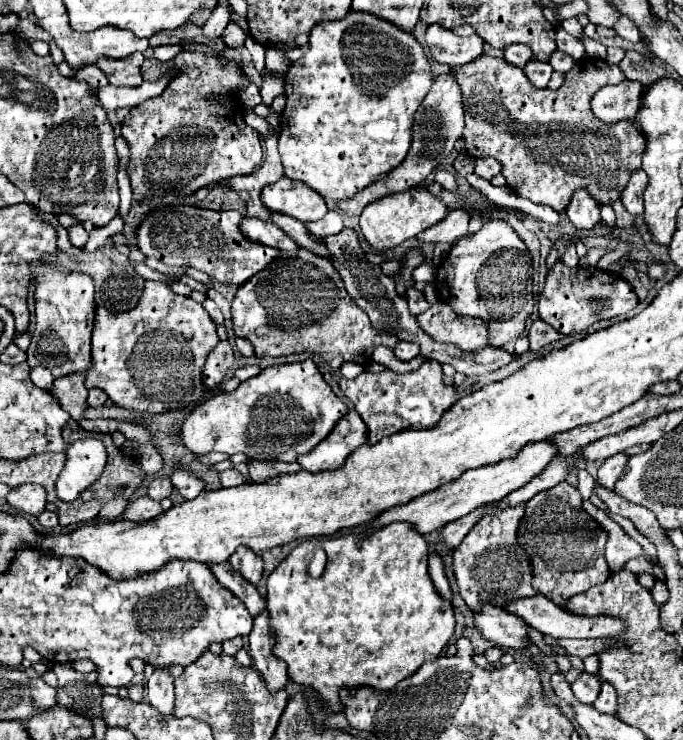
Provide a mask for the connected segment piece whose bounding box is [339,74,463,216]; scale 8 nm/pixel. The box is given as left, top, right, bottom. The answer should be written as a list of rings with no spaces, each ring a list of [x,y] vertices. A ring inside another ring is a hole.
[[[441,74],[433,82],[429,94],[425,96],[425,100],[421,104],[421,110],[415,116],[413,142],[411,142],[405,162],[401,166],[397,166],[397,170],[393,170],[393,174],[387,174],[383,180],[377,180],[377,182],[373,182],[373,186],[367,186],[365,190],[361,190],[361,194],[355,194],[355,198],[339,202],[339,208],[345,210],[349,216],[359,216],[367,204],[371,204],[383,196],[419,186],[427,178],[427,174],[453,150],[453,144],[461,138],[461,130],[463,130],[461,90],[451,74]]]

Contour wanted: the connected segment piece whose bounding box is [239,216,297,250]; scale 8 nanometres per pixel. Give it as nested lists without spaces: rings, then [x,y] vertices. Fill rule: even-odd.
[[[243,216],[239,228],[241,228],[241,234],[251,242],[273,246],[277,250],[297,250],[297,244],[273,222],[263,222],[259,218]]]

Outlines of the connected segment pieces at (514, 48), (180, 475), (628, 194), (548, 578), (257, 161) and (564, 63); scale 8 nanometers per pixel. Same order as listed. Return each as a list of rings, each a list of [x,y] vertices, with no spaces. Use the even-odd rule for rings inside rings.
[[[509,44],[509,46],[505,46],[503,52],[505,52],[503,54],[505,62],[511,66],[517,66],[517,68],[525,66],[525,62],[531,60],[531,50],[525,44]]]
[[[179,464],[173,474],[171,474],[171,482],[173,486],[179,490],[179,494],[187,500],[197,498],[203,490],[205,490],[205,482],[201,478],[197,478],[193,472],[189,472],[183,464]]]
[[[633,170],[623,194],[621,194],[621,202],[627,208],[627,212],[631,212],[633,216],[643,214],[643,190],[647,186],[647,174],[643,170]]]
[[[561,482],[561,486],[553,486],[553,490],[545,490],[545,494],[537,494],[537,498],[531,498],[525,506],[525,516],[519,526],[519,540],[525,546],[525,550],[531,554],[533,562],[533,586],[553,600],[557,606],[565,606],[571,596],[585,592],[589,586],[603,584],[609,580],[611,570],[605,562],[605,542],[607,532],[599,528],[599,522],[593,520],[581,506],[581,494],[575,486],[569,482]]]
[[[185,48],[169,62],[147,58],[141,66],[143,80],[149,82],[157,82],[171,70],[179,72],[169,80],[163,94],[131,108],[123,120],[121,134],[131,148],[129,178],[135,200],[157,192],[157,186],[165,192],[191,194],[219,180],[253,174],[263,162],[259,132],[245,124],[237,98],[239,90],[251,84],[239,64],[221,54],[207,56]],[[211,94],[217,98],[211,98]]]
[[[555,50],[555,52],[551,54],[551,58],[549,58],[549,64],[551,64],[553,70],[557,70],[557,72],[569,72],[569,70],[573,68],[575,60],[573,60],[571,56],[567,56],[565,52]]]

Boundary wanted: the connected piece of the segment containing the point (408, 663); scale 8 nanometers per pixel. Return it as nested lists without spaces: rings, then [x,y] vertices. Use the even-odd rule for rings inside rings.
[[[391,522],[367,538],[347,534],[297,544],[267,580],[267,610],[275,630],[273,654],[287,664],[293,682],[313,686],[319,692],[329,712],[343,710],[339,700],[341,686],[391,690],[425,662],[435,660],[455,632],[453,606],[437,594],[427,572],[427,542],[409,522]],[[315,548],[323,548],[327,554],[327,564],[319,578],[311,578],[307,568]]]

